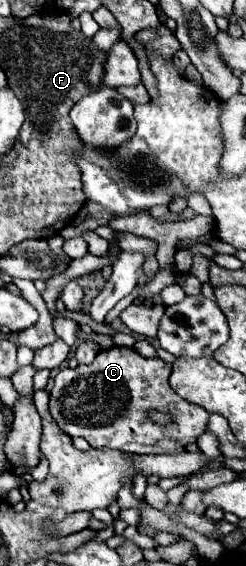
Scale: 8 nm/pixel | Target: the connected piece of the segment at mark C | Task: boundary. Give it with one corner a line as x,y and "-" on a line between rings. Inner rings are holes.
107,348
101,350
91,364
79,364
75,370
65,368
55,376
55,386
51,390
51,416
69,436
85,438
91,448
115,448
131,454
170,454
183,452
187,444
197,442
205,432
209,412
197,404
191,404
177,396
169,386
171,366
161,358
143,358
133,348
-
147,410
173,412
173,424
159,426
147,418

